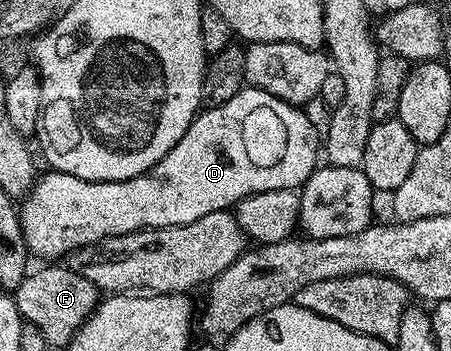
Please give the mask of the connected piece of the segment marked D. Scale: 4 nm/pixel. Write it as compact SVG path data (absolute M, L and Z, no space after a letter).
M245 87L234 95L234 99L226 99L226 103L201 108L186 135L182 135L182 139L170 147L164 158L129 181L83 181L74 175L55 171L48 171L45 177L43 174L28 190L19 206L20 227L33 258L64 259L72 250L107 237L137 233L140 229L194 223L194 219L202 219L202 215L210 215L219 209L231 210L239 201L255 193L299 190L317 169L316 153L318 157L321 149L321 138L317 136L303 108L286 103L261 89Z

